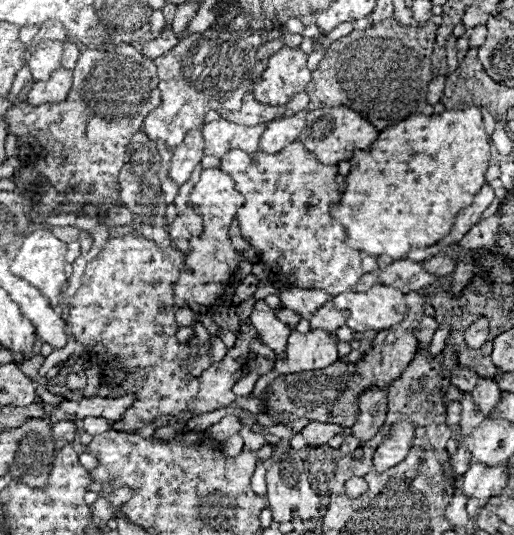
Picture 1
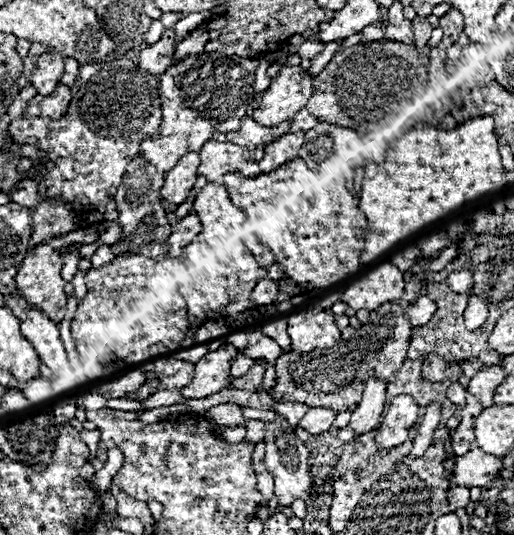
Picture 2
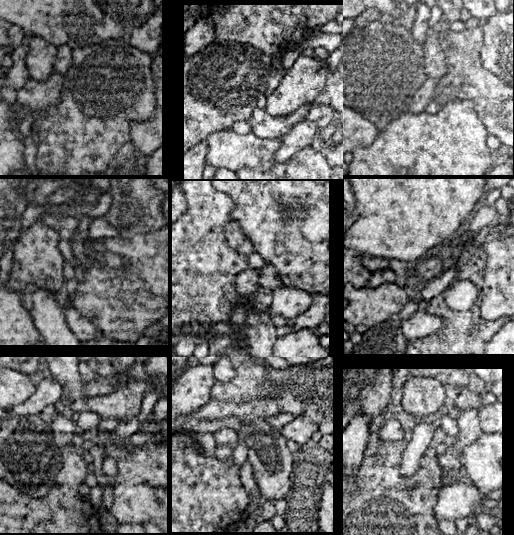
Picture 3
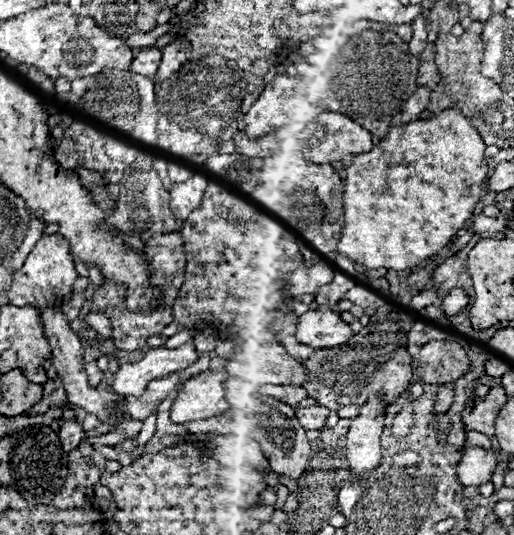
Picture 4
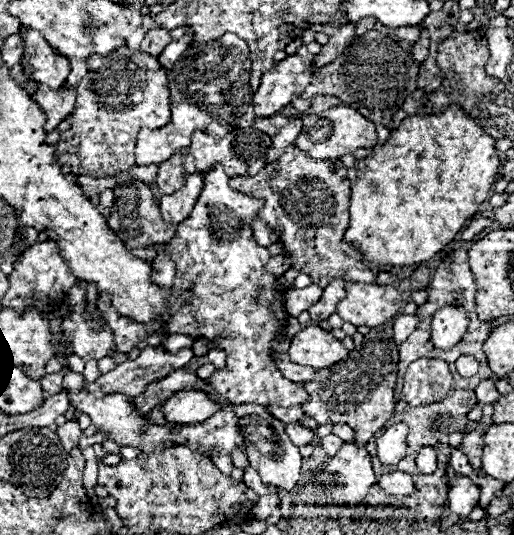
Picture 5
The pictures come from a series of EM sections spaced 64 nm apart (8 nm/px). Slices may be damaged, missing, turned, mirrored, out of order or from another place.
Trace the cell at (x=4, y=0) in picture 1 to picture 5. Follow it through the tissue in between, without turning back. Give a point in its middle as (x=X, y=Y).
(x=75, y=27)

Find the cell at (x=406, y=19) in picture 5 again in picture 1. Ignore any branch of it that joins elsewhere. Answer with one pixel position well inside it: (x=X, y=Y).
(x=358, y=1)

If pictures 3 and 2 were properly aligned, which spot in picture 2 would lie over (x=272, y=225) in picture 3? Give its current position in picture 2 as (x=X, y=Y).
(x=297, y=231)

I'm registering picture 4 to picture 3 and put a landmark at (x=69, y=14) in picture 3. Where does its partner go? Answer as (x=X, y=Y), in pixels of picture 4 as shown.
(x=67, y=43)

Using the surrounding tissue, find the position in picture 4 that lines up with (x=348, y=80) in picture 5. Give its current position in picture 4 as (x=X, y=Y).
(x=340, y=84)

